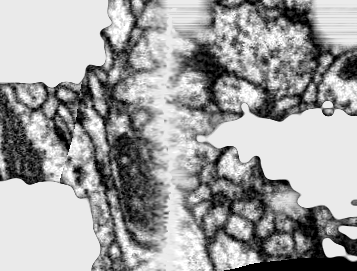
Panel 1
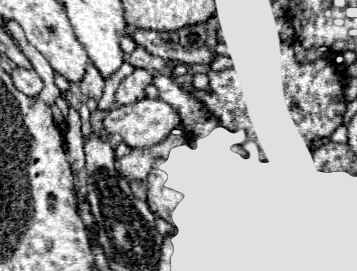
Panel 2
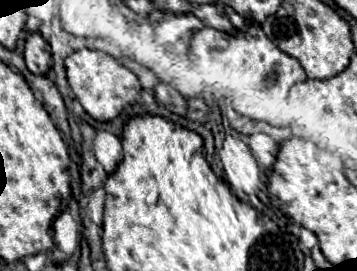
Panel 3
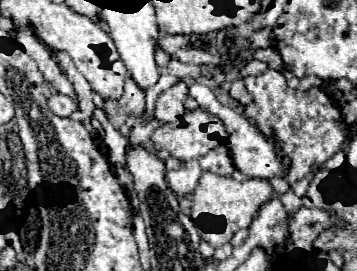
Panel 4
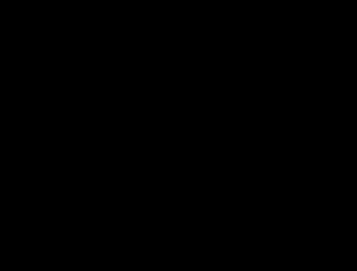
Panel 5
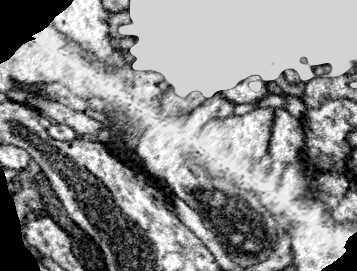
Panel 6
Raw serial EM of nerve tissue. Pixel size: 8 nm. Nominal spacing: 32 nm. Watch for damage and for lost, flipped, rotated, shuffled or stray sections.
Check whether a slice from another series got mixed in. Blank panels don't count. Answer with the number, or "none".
3

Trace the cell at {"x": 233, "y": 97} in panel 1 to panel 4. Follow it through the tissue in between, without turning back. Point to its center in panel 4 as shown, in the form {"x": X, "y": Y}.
{"x": 253, "y": 155}

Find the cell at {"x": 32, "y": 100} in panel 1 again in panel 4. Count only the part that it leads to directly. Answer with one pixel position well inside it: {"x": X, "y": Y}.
{"x": 60, "y": 105}

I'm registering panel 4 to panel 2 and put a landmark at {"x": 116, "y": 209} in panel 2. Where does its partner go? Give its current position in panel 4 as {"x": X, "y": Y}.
{"x": 164, "y": 225}

